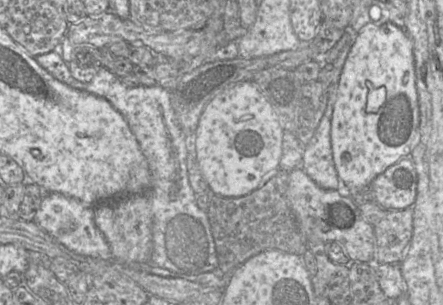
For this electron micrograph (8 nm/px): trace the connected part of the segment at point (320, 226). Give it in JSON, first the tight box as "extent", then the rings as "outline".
{"extent":[287,168,375,263],"outline":[[[302,168],[288,174],[287,199],[295,218],[307,239],[337,242],[352,262],[375,263],[375,234],[371,224],[361,215],[351,196],[342,196],[337,190],[319,187]]]}

